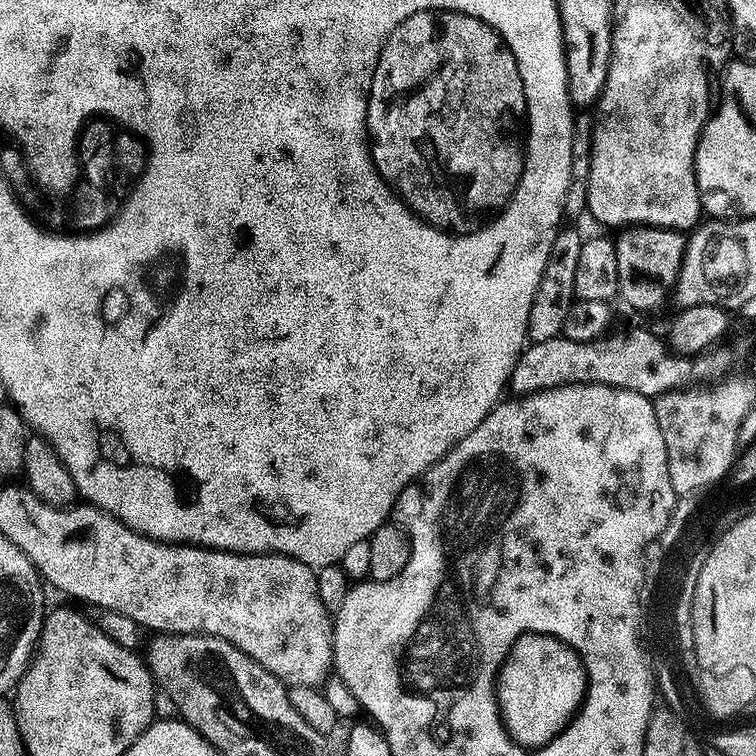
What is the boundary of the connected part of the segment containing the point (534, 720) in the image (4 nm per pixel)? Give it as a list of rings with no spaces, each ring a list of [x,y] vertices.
[[[539,630],[519,632],[509,642],[504,665],[496,676],[496,703],[500,705],[508,744],[529,753],[543,744],[556,744],[580,720],[588,696],[592,696],[592,672],[588,672],[588,660],[576,644],[556,636],[556,632]]]

